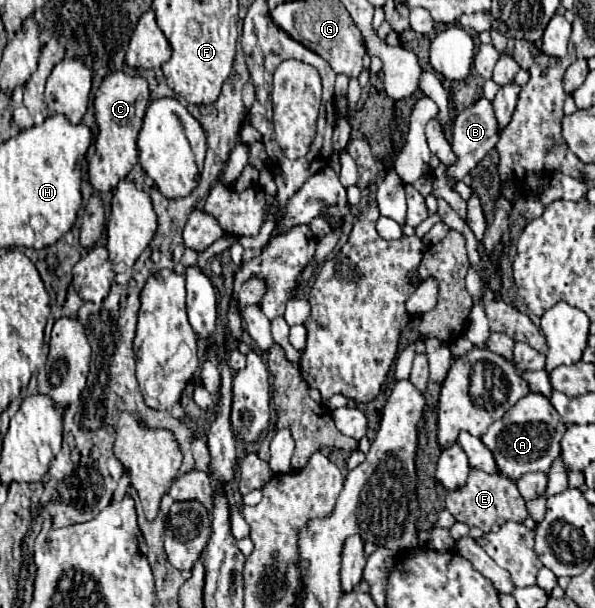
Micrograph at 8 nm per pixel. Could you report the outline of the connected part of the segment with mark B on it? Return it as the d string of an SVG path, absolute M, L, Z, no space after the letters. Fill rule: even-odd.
M484 97L478 99L472 107L464 109L456 121L454 121L454 127L452 127L452 151L456 153L458 157L458 163L454 167L448 167L446 169L446 179L450 185L454 185L458 179L462 179L466 173L470 173L486 155L488 151L496 145L500 133L498 133L498 127L496 127L496 121L494 121L494 111L492 111L492 103L486 101Z

